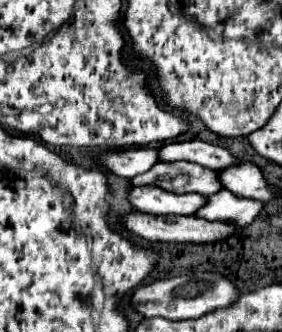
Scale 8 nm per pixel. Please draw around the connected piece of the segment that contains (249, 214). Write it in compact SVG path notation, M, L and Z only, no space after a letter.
M221 189L219 193L209 195L207 203L195 215L205 221L225 221L227 225L237 225L237 229L241 229L249 225L259 215L261 209L263 209L261 201L243 199L227 189Z

